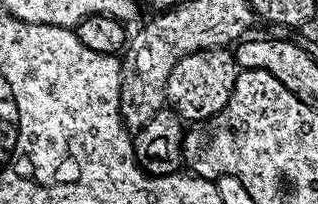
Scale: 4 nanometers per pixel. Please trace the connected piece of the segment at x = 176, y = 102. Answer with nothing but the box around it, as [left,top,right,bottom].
[166,48,239,124]

